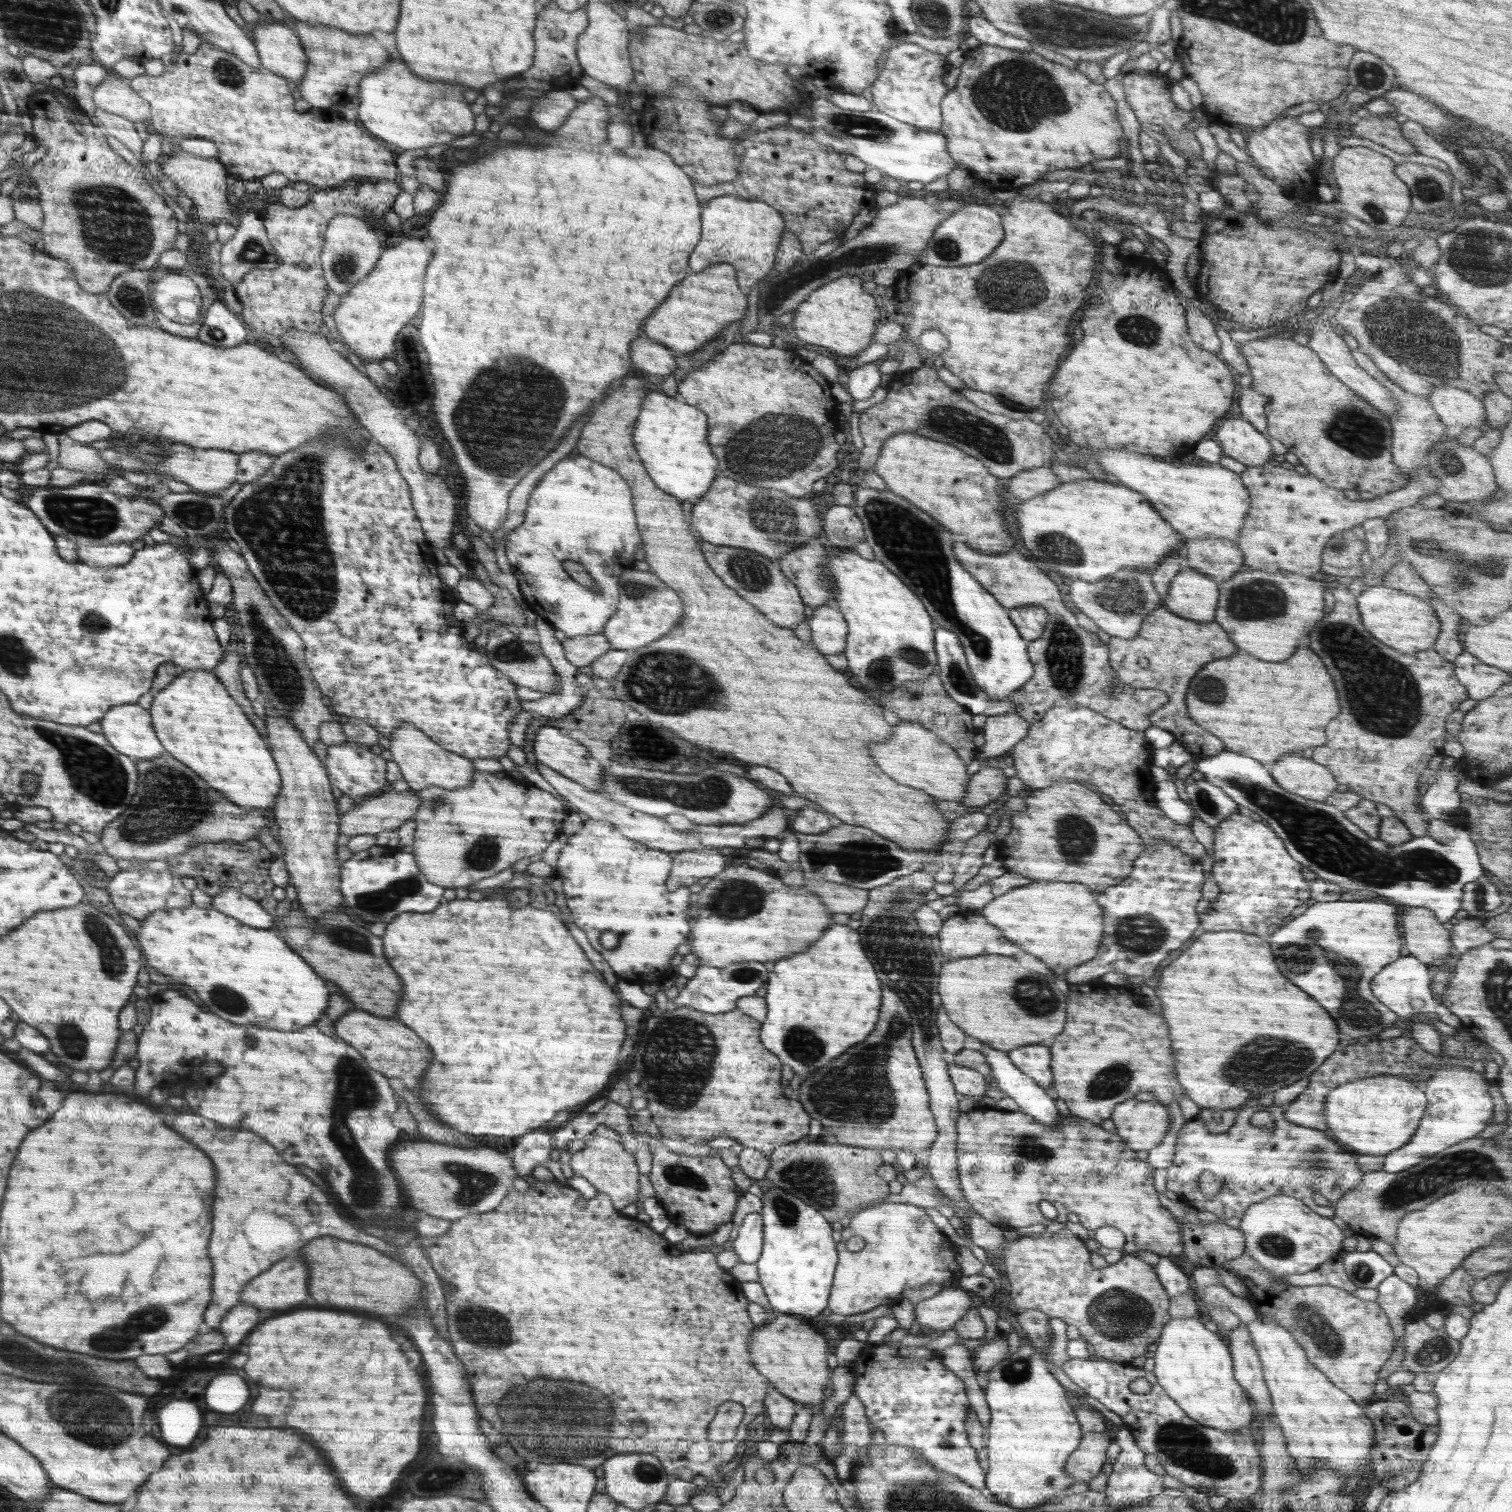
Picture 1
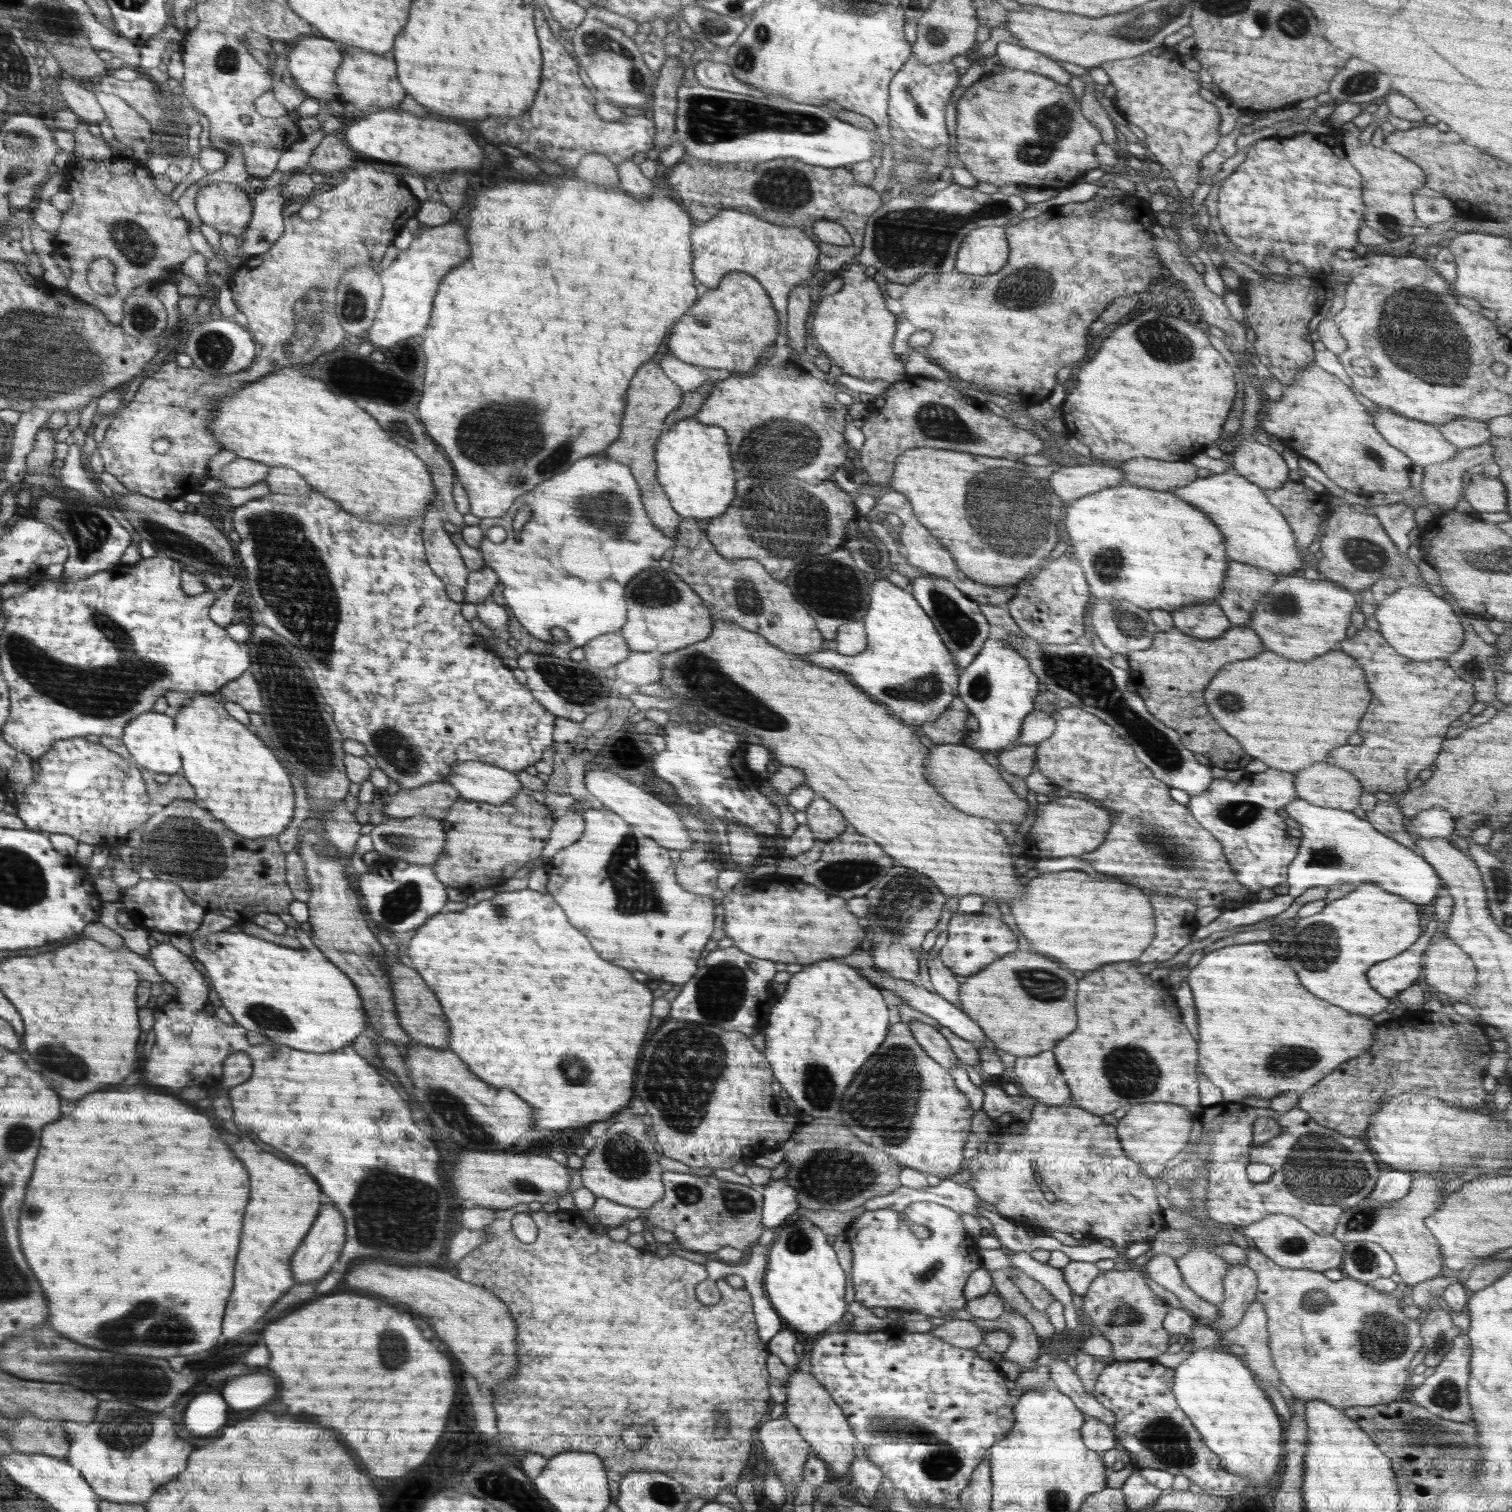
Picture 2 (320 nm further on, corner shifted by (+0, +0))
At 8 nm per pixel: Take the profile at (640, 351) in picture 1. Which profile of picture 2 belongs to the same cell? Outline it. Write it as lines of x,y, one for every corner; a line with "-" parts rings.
667,350
662,352
662,360
659,363
664,374
667,374
684,393
698,389
706,380
724,380
732,376
732,372
728,370
702,370
691,363
680,361
674,355
670,356

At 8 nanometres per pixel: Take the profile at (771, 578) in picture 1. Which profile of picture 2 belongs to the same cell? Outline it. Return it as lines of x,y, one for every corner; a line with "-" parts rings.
684,518
680,524
678,537
675,537
672,566
670,570
679,575
691,589
695,591
704,602
712,606
711,614
722,616
724,622
736,622
738,626
744,626
746,630
758,632
774,646
780,646
780,650
788,650
796,655
807,655
821,650
824,642
821,632
811,614
795,599
795,595
786,586
785,581
776,580
768,571
762,569
758,560
753,558
727,559
716,552
714,544
707,537
707,533
701,530
696,523
697,519

